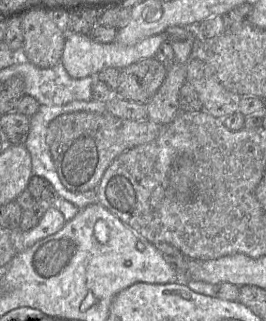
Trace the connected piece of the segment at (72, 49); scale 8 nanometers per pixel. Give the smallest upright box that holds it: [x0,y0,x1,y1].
[61,32,165,78]

